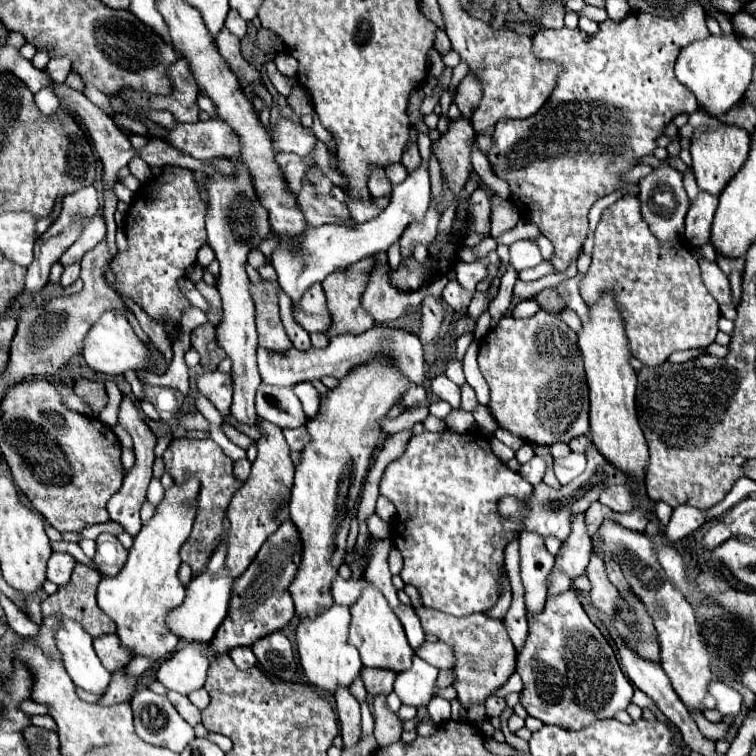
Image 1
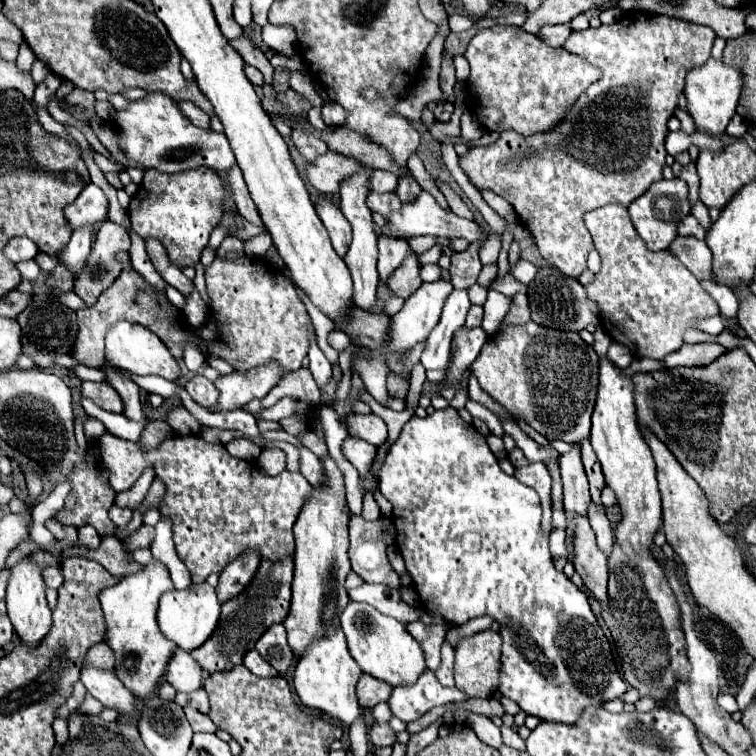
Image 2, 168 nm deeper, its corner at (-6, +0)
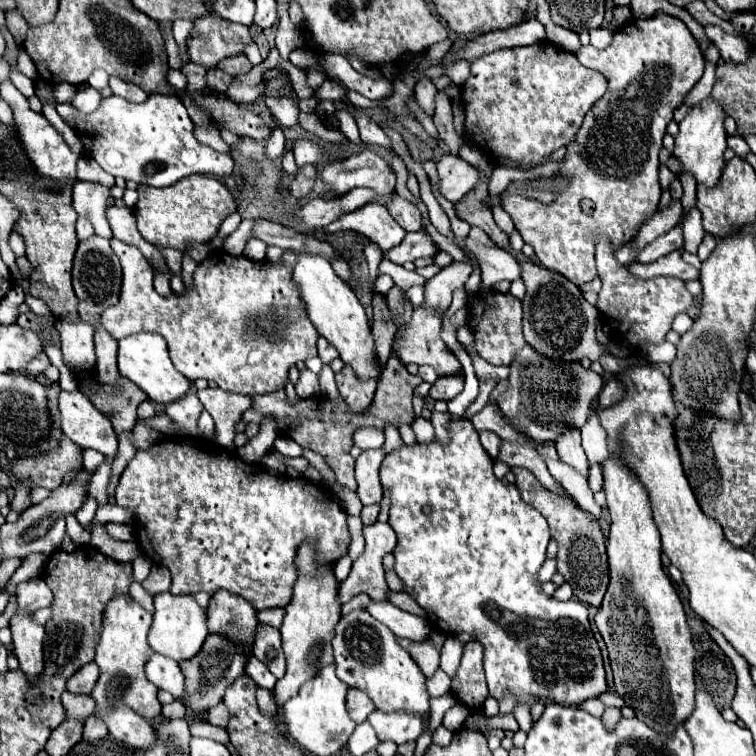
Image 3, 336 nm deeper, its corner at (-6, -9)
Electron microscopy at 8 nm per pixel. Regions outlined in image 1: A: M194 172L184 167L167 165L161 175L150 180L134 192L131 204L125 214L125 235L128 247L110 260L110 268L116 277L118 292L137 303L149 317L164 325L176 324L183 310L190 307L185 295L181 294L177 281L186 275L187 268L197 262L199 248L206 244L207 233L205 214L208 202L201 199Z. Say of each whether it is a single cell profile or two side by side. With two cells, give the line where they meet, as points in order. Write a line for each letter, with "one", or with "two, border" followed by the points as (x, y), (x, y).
A: one

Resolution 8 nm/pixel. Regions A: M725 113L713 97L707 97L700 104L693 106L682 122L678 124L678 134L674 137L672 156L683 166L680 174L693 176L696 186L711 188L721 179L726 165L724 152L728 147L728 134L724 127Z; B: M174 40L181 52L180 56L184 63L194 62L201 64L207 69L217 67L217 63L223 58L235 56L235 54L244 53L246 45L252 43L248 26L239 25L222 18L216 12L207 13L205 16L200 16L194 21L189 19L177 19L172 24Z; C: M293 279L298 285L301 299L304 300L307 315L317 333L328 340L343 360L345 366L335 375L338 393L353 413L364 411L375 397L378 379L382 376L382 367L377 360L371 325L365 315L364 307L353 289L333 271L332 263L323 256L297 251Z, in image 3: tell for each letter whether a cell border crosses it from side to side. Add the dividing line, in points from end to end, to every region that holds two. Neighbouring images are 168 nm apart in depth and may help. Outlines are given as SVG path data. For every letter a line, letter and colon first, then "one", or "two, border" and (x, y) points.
A: one
B: two, border (194, 21), (185, 43), (186, 53), (190, 61)
C: two, border (345, 365), (347, 364), (360, 379), (377, 379)

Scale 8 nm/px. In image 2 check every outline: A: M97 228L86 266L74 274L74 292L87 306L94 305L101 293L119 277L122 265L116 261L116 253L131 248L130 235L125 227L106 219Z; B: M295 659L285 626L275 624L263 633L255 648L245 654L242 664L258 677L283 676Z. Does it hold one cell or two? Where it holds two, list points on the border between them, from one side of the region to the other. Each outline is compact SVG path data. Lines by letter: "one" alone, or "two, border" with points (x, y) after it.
A: one
B: two, border (254, 648), (267, 661), (279, 674)

